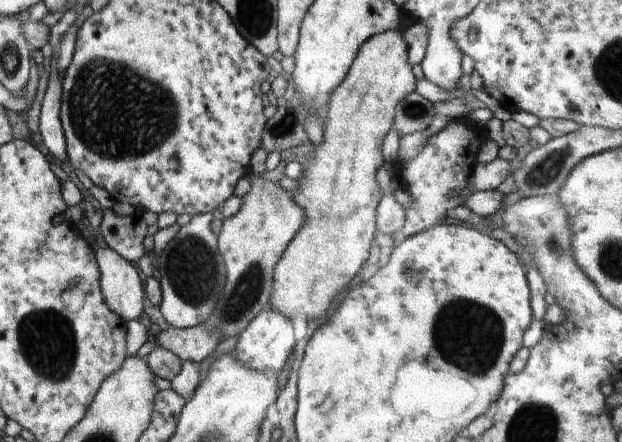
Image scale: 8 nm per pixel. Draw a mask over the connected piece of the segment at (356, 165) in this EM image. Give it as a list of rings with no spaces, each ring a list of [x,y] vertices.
[[[403,22],[397,31],[383,31],[361,45],[345,79],[337,85],[337,89],[333,89],[329,97],[328,111],[324,118],[323,143],[309,153],[308,160],[303,165],[303,179],[299,180],[303,183],[299,183],[299,188],[291,193],[293,201],[305,211],[305,223],[295,233],[275,266],[268,303],[275,311],[291,320],[302,311],[306,321],[319,319],[322,322],[331,301],[349,285],[367,261],[371,242],[377,231],[376,207],[383,195],[375,177],[376,171],[385,161],[381,154],[383,139],[393,127],[397,103],[415,91],[417,82],[412,65],[407,59],[407,45],[403,39],[403,30],[407,26]]]

